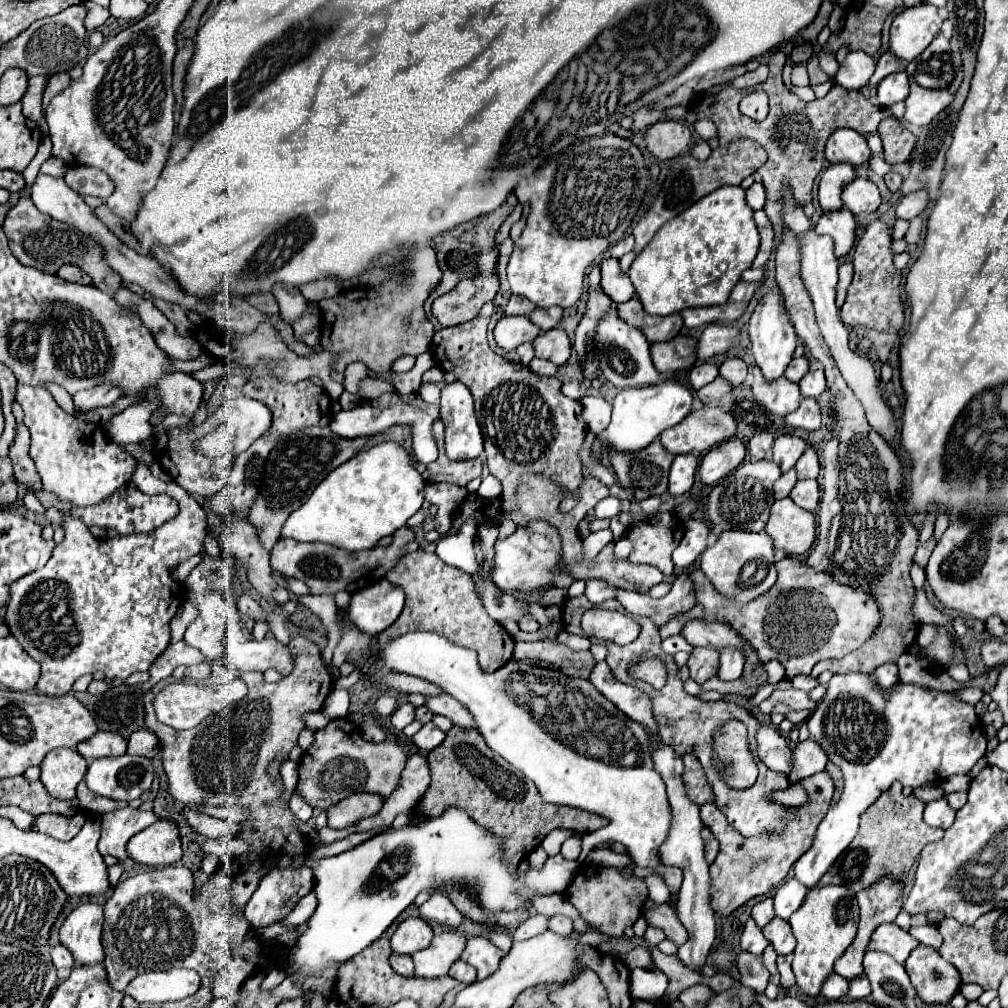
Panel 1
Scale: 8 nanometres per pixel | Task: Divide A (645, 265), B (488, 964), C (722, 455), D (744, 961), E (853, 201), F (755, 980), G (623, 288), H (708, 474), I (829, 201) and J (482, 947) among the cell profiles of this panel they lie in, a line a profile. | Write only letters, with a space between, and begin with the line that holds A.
A
B J
C H
D F
E
G
I

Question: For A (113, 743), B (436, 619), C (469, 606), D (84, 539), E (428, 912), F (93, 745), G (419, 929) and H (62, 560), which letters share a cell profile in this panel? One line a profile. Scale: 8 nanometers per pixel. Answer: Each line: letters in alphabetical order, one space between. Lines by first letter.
A F
B C
D H
E
G

